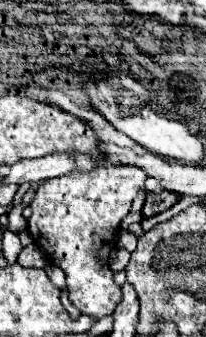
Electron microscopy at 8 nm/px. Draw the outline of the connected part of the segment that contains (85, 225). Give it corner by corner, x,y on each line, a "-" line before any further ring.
101,158
93,172
69,172
69,176
43,180
33,194
29,234
45,256
65,272
69,300
81,314
95,318
113,314
121,300
121,288
111,278
109,258
117,242
119,224
129,214
135,196
149,194
145,180
147,174
141,168
109,164
109,160

